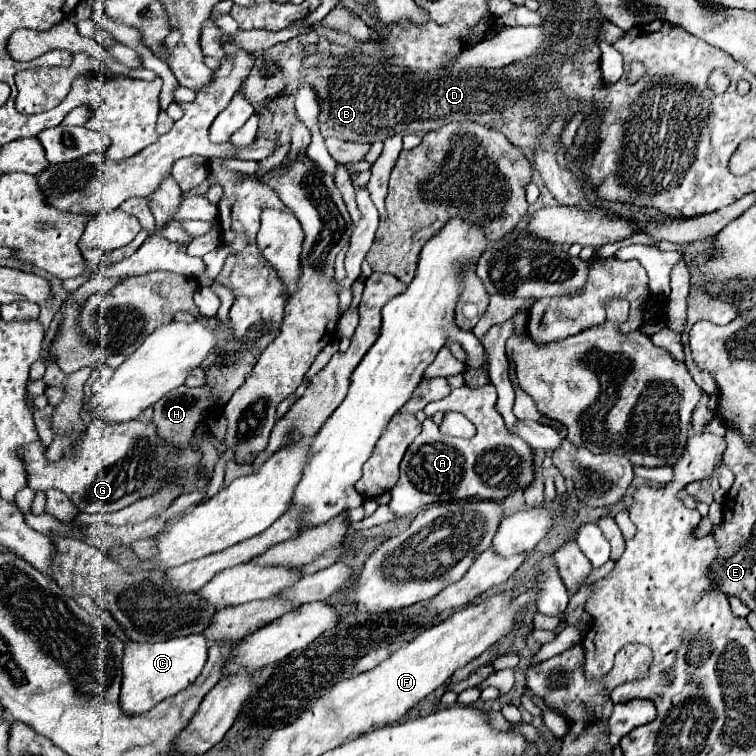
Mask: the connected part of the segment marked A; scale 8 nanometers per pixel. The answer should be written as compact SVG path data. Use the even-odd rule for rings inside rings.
M485 384L477 390L461 386L457 390L451 390L447 398L429 402L425 406L427 420L423 422L423 432L407 448L401 462L401 478L391 490L393 498L389 502L389 508L395 512L395 516L407 516L427 504L437 502L455 502L467 498L503 500L511 492L525 490L527 486L531 486L535 478L533 450L523 440L507 434L503 416L495 410L495 402L495 386ZM437 410L461 412L475 424L477 436L469 440L443 436L437 424L431 420L431 414L435 414Z

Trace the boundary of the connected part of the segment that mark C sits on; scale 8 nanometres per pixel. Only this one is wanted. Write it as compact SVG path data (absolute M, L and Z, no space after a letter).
M203 634L171 638L163 642L127 642L123 654L123 684L119 706L127 716L145 714L161 700L175 696L197 680L207 662L207 640Z

